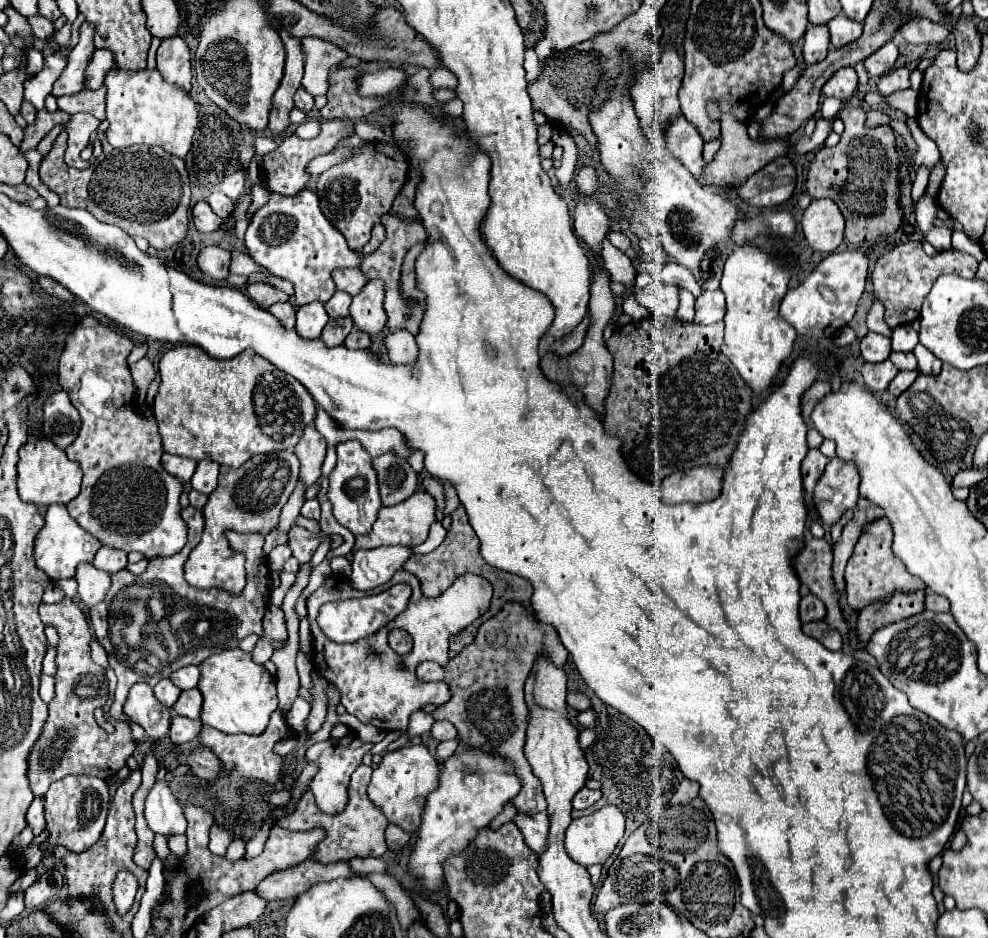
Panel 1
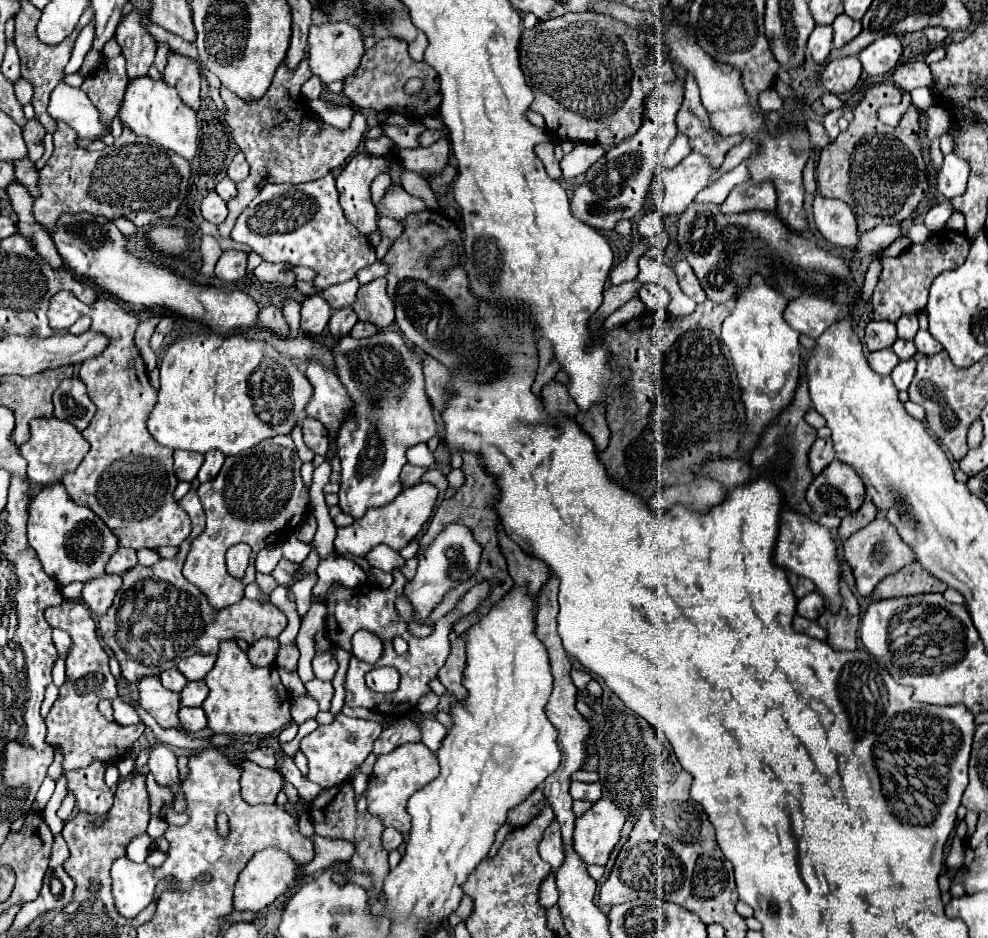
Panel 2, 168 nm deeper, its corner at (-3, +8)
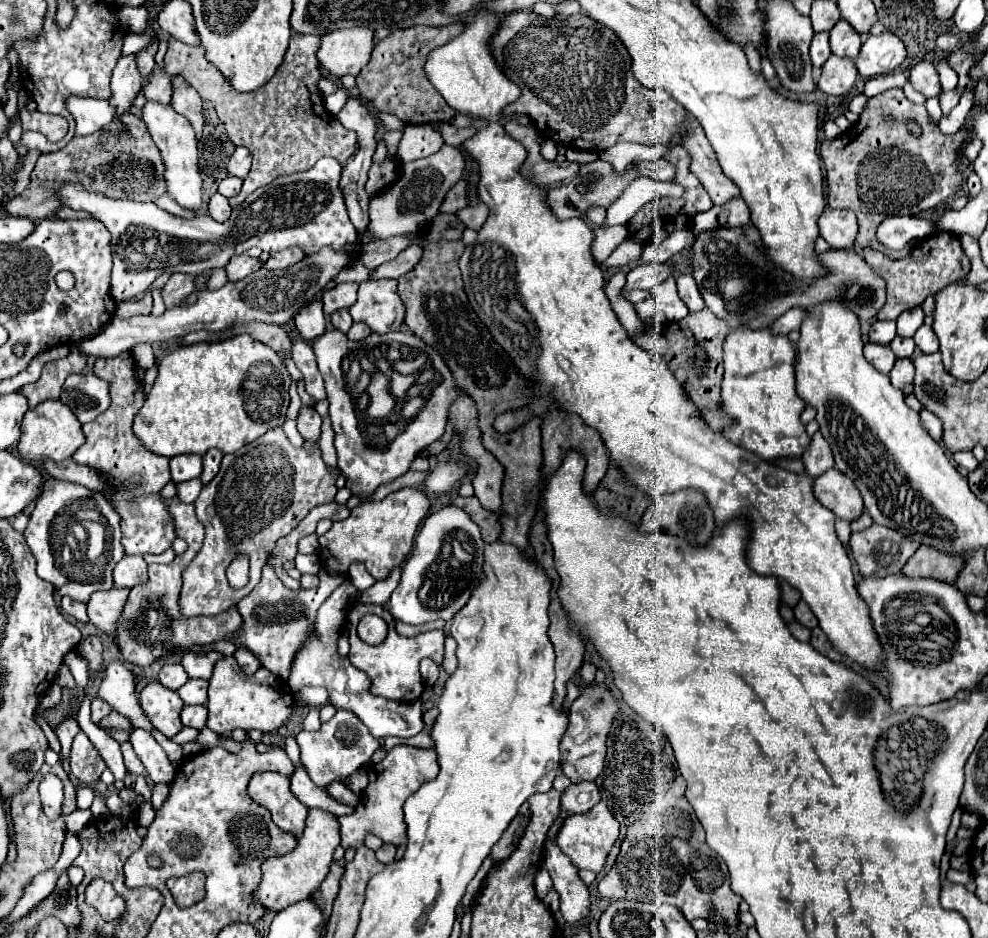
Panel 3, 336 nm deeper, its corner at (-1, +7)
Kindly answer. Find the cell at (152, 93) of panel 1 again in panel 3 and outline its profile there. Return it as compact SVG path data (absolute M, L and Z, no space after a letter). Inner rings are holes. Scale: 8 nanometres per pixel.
M146 103L142 111L142 121L146 123L156 147L160 149L166 173L166 193L184 209L198 211L202 207L202 177L198 169L198 149L194 139L194 129L182 115L178 115L172 107L166 107L162 103Z

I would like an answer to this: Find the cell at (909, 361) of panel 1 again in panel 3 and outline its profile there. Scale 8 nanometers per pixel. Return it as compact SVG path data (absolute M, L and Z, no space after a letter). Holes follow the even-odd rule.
M896 337L892 343L890 343L892 351L896 357L912 357L916 353L916 345L914 345L914 339L904 339L904 337Z

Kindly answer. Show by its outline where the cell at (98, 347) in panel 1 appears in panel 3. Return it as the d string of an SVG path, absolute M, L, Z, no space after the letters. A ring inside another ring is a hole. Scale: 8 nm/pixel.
M132 353L98 359L94 363L94 375L110 381L112 405L102 415L98 415L96 421L84 425L86 443L78 447L72 459L76 463L90 463L90 467L102 467L102 471L110 471L110 475L114 475L114 479L122 483L122 493L106 491L106 497L122 515L122 545L126 555L158 555L172 547L172 541L176 539L172 517L164 501L160 501L160 489L170 481L170 467L168 459L162 459L160 455L150 455L150 451L146 451L142 443L134 439L132 419L140 411L146 395L142 393L140 381L136 381L134 377Z

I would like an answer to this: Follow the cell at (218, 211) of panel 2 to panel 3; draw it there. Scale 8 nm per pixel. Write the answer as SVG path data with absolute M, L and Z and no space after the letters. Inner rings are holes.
M214 193L210 203L208 203L208 213L214 219L218 219L218 221L226 221L230 217L230 203L228 203L228 199L224 195L220 195L220 193Z

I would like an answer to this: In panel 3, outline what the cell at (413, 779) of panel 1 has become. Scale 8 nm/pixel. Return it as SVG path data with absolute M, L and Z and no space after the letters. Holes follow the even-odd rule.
M396 745L386 753L386 757L374 765L370 771L370 783L362 793L360 801L364 809L354 809L348 817L340 817L342 825L342 847L344 849L358 849L364 845L364 837L368 833L380 837L384 843L404 845L406 843L406 823L404 823L404 801L422 785L432 781L438 775L438 759L434 749L418 749L410 745Z

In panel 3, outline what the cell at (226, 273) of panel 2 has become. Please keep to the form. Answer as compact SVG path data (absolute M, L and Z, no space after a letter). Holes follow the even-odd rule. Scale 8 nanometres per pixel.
M242 253L242 255L234 255L234 259L230 259L230 263L226 265L226 273L230 281L240 281L246 275L258 271L264 265L264 261L260 259L252 259L250 255Z

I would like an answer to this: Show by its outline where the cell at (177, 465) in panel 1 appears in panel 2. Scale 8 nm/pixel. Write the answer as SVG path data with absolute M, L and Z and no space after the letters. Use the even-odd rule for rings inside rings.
M174 450L174 470L178 480L192 482L204 462L204 454L192 454L186 450Z

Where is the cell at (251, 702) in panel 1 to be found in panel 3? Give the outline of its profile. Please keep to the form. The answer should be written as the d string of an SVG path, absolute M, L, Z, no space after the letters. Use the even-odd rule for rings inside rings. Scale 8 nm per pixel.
M224 657L216 663L214 667L214 675L210 679L210 687L208 687L208 727L222 735L234 729L260 729L260 731L276 731L280 729L294 707L294 697L290 687L278 679L274 673L266 671L264 667L260 667L254 675L246 675L232 657Z

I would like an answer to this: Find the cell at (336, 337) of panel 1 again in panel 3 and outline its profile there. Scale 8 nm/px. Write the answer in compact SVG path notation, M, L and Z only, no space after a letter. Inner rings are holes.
M340 309L340 311L336 311L336 313L332 313L332 325L336 327L336 329L340 329L342 333L346 333L350 327L352 327L352 317L350 317L350 313L348 313L348 309Z

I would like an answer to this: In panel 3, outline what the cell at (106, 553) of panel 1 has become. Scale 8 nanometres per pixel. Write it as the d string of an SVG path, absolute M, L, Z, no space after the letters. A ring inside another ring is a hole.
M122 557L122 561L114 569L114 587L126 587L132 589L148 579L148 565L142 557Z

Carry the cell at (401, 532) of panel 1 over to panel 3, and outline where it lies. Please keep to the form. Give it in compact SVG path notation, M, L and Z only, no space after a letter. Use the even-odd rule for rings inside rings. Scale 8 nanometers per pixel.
M406 487L396 493L390 493L378 503L360 503L352 509L350 517L344 521L336 521L322 537L320 537L320 559L322 565L330 571L348 573L350 563L364 563L366 571L376 579L384 581L394 567L400 567L410 553L420 521L428 515L430 501L424 491Z

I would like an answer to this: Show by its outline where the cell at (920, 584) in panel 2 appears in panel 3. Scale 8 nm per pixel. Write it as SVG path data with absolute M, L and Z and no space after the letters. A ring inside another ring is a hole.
M920 545L920 549L916 551L916 555L910 557L902 573L910 577L932 577L954 583L962 567L964 567L964 559L960 555L952 555L928 545Z

